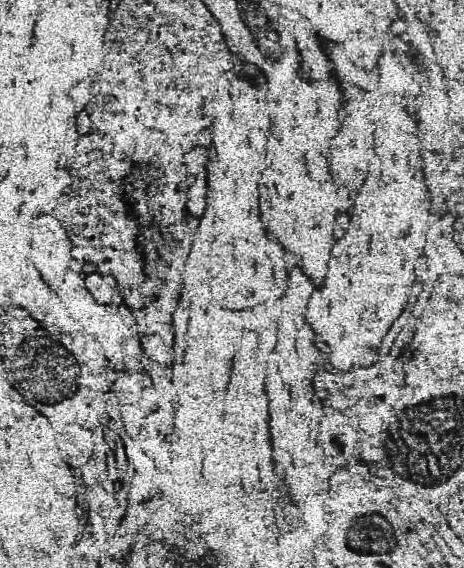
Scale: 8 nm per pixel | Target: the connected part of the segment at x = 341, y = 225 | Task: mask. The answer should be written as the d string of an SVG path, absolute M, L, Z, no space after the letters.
M340 212L338 218L336 218L336 232L334 232L334 240L340 240L340 238L346 234L348 226L350 226L350 216L348 216L346 212Z

